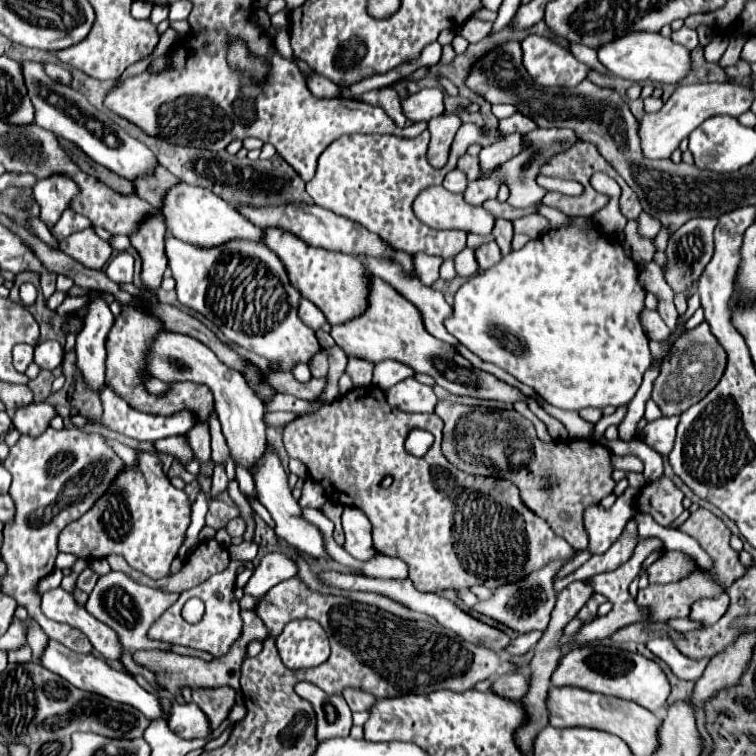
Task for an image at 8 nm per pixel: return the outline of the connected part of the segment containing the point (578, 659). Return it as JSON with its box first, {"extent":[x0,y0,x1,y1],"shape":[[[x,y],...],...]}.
{"extent":[552,646,670,712],"shape":[[[614,646],[572,648],[566,656],[560,658],[552,674],[552,684],[554,686],[576,686],[576,688],[584,688],[590,692],[600,692],[606,696],[632,700],[648,708],[650,712],[664,708],[670,696],[670,684],[666,680],[666,674],[654,660],[648,660],[640,654],[632,654],[622,648],[614,648]]]}

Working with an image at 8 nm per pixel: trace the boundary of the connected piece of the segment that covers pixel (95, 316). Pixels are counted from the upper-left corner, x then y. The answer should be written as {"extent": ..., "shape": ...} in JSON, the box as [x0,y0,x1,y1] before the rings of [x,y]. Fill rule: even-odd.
{"extent":[76,298,114,392],"shape":[[[102,298],[90,300],[86,324],[76,338],[76,354],[78,368],[86,384],[96,392],[100,392],[100,386],[104,384],[104,358],[106,358],[104,342],[112,324],[114,316],[108,304]]]}

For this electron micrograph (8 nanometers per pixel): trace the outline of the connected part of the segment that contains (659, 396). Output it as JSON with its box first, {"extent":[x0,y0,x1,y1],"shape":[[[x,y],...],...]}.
{"extent":[652,321,726,416],"shape":[[[703,321],[686,333],[676,341],[670,354],[662,360],[660,376],[654,382],[652,400],[662,410],[662,416],[680,416],[684,410],[688,410],[688,406],[700,402],[724,374],[726,352],[720,348],[715,336],[712,336],[707,322]]]}

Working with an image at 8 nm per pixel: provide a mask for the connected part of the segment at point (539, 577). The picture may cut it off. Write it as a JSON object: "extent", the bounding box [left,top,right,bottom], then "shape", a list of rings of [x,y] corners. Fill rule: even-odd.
{"extent":[472,560,568,634],"shape":[[[568,560],[564,562],[550,562],[548,566],[528,574],[528,578],[522,578],[520,582],[514,582],[514,584],[504,584],[500,588],[494,588],[492,590],[492,596],[488,600],[480,600],[478,604],[472,606],[472,610],[516,630],[518,634],[526,634],[526,632],[532,632],[532,630],[546,630],[548,628],[548,622],[550,622],[550,612],[552,612],[552,606],[556,604],[556,596],[558,592],[554,590],[554,578],[558,574],[558,570],[566,564]]]}

